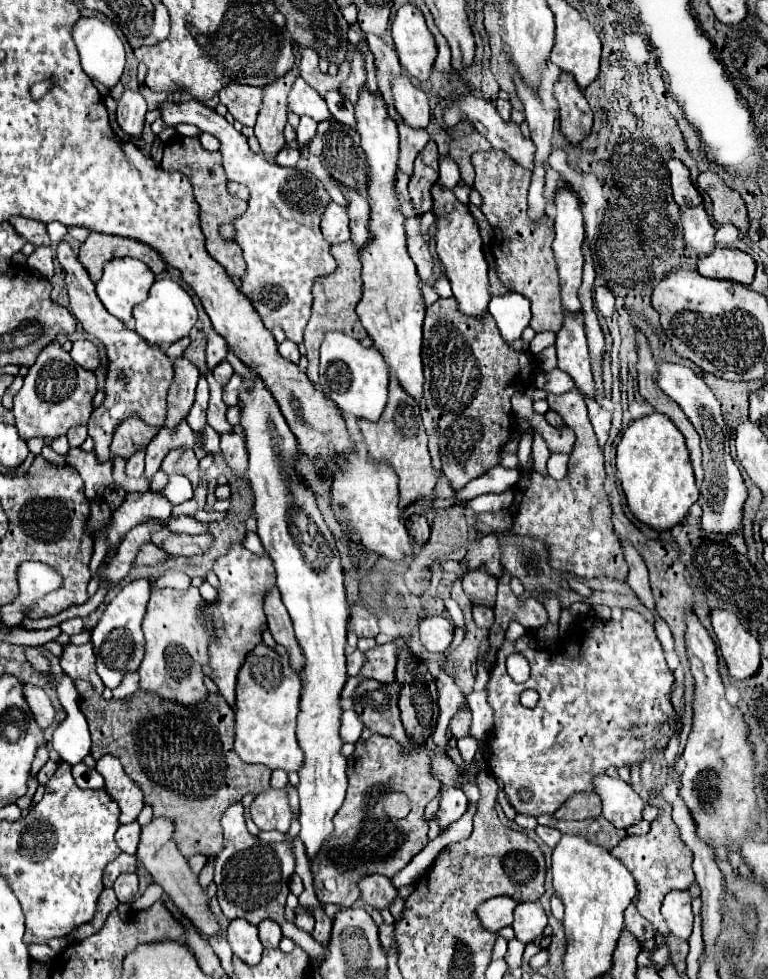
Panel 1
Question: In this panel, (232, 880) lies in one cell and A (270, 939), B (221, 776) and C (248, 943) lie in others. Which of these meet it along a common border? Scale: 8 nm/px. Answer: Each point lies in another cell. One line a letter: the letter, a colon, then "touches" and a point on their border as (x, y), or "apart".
A: touches (274, 921)
B: touches (222, 828)
C: touches (245, 920)

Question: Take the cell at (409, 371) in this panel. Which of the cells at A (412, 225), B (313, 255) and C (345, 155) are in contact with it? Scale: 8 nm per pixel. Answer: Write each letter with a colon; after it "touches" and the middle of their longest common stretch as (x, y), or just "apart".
A: touches (408, 252)
B: apart
C: touches (364, 159)

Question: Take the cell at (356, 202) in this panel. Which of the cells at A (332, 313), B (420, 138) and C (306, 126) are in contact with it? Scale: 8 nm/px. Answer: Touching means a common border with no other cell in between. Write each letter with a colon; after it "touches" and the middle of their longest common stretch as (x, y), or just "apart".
A: touches (354, 243)
B: apart
C: apart

